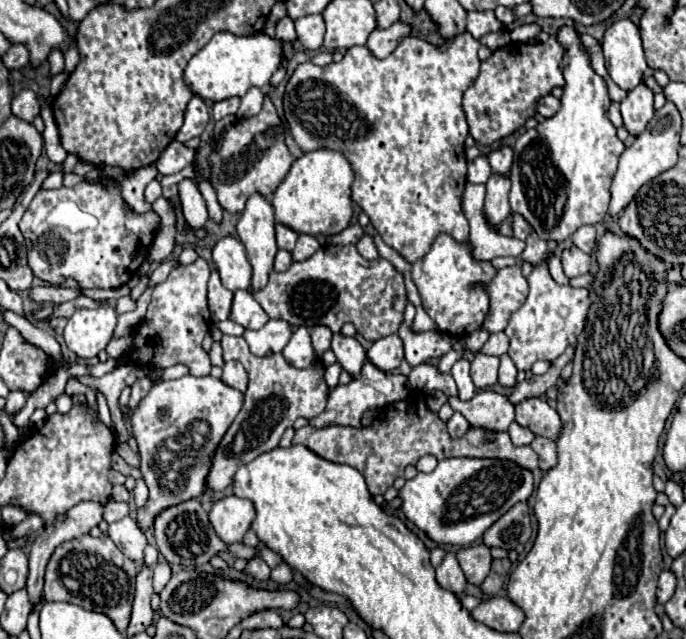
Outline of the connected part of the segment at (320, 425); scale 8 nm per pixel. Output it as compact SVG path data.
M368 359L360 371L360 377L356 377L354 381L350 381L348 385L336 385L336 389L330 391L328 397L328 405L324 409L324 413L320 413L318 417L310 419L310 425L316 429L324 429L324 427L332 427L332 425L344 425L344 427L360 427L362 425L362 417L368 411L374 409L382 409L388 403L400 401L410 393L408 387L408 379L404 375L386 375L384 371L376 369L376 365L372 365Z

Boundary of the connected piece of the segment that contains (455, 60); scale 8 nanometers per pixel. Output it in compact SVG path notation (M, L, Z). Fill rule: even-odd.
M466 31L442 45L406 37L386 59L372 57L372 51L366 47L352 47L340 63L326 67L314 63L298 65L286 85L284 115L294 141L304 153L322 147L344 153L356 171L352 199L370 217L384 243L396 249L408 263L424 257L438 233L448 233L456 241L468 241L468 221L460 207L466 185L464 139L468 135L462 97L480 71L480 45Z

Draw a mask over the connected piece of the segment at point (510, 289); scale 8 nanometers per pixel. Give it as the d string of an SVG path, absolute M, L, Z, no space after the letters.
M520 265L504 267L502 273L498 273L488 285L488 293L490 309L482 325L490 333L498 333L504 331L508 317L524 303L524 297L528 295L528 285L520 271Z

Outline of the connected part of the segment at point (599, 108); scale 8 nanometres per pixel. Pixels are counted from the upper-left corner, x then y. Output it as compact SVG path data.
M564 25L558 29L556 39L564 49L560 69L566 79L560 109L554 117L540 121L516 139L510 207L534 227L540 239L560 243L578 227L596 225L604 219L610 203L610 183L624 143L618 141L616 127L608 119L612 99L606 81L592 69L580 33Z

